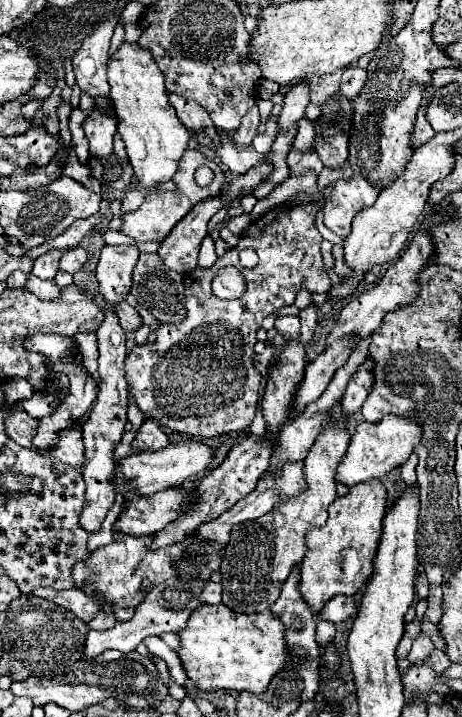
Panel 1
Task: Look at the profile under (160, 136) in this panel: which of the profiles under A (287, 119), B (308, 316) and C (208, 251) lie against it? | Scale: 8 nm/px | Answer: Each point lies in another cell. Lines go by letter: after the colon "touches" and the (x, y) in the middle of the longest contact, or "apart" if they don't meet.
A: apart
B: apart
C: apart

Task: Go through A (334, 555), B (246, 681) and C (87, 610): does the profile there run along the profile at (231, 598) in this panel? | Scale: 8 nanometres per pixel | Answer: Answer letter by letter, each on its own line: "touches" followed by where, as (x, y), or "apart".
A: touches (317, 527)
B: touches (242, 612)
C: apart

